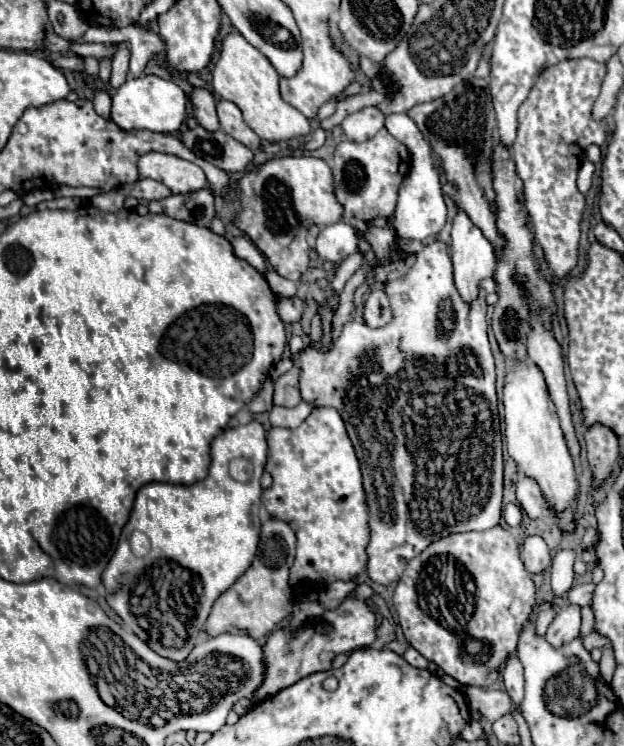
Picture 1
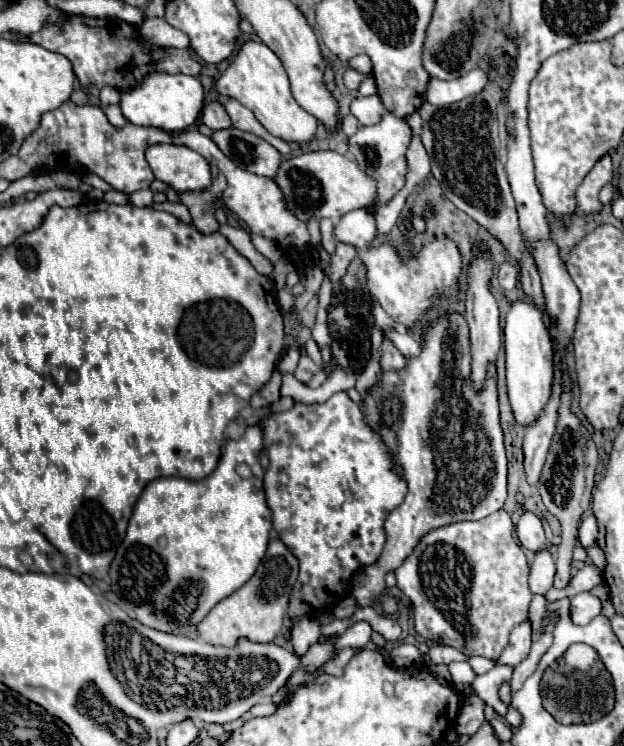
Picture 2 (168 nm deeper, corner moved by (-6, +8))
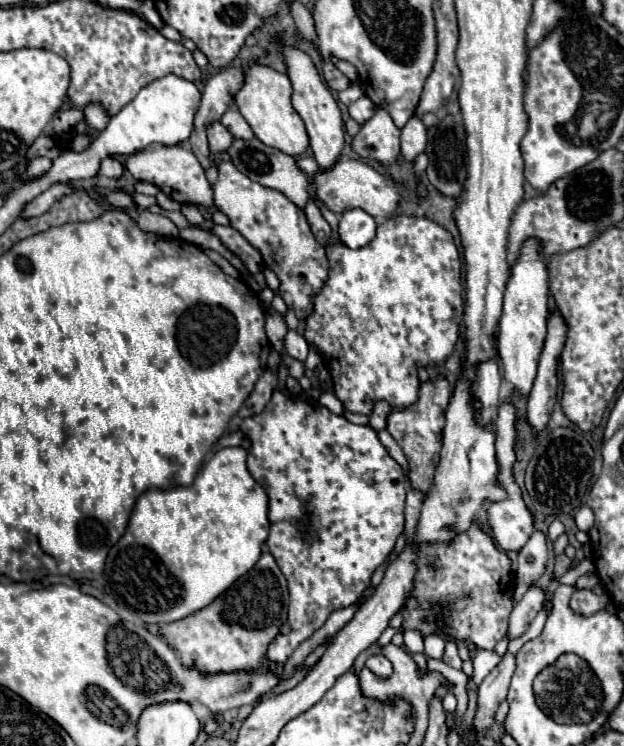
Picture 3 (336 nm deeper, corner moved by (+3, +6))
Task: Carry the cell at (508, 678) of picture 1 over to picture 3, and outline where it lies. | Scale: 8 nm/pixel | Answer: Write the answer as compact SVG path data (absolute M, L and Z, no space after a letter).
M533 585L523 595L523 599L519 603L515 603L515 607L511 611L511 617L509 617L509 633L507 633L509 641L521 637L529 629L531 621L535 619L535 615L543 607L543 599L545 599L545 591L539 589L537 585Z

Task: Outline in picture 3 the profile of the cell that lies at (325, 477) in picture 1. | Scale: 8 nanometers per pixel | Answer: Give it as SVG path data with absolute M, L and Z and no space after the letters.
M281 391L273 393L263 413L243 419L241 431L251 439L247 469L255 481L271 489L275 487L275 479L289 479L289 483L293 483L293 495L297 495L305 509L311 509L311 525L307 529L299 529L299 525L271 525L267 539L269 551L289 583L287 619L291 625L289 635L279 635L271 641L267 657L273 663L285 663L295 647L325 623L331 611L353 605L369 587L373 571L383 565L395 539L403 533L407 483L401 465L385 451L375 429L369 425L353 425L343 415L331 413L325 405L297 401Z

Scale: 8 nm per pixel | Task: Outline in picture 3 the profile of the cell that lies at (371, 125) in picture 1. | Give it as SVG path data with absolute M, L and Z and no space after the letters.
M361 97L361 99L357 99L355 103L349 105L349 115L351 115L359 125L363 125L367 119L371 119L375 111L377 111L377 107L373 105L373 101L371 101L369 97Z

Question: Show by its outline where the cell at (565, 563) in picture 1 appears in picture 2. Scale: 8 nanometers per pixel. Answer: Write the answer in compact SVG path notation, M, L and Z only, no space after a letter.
M590 513L582 519L582 525L578 529L578 539L582 543L582 547L590 547L596 543L596 537L598 537L598 521L596 517Z

